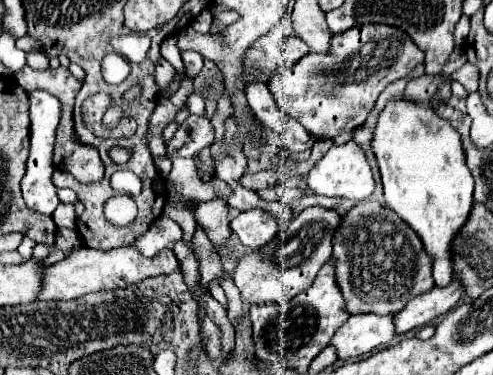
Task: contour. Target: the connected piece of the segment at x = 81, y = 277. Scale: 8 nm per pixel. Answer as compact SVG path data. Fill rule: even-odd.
M82 247L76 253L68 255L64 261L60 261L56 265L48 265L48 269L44 269L42 289L40 289L40 295L36 297L36 301L76 299L76 297L92 293L92 291L126 287L126 285L142 281L146 277L170 275L176 269L180 269L180 265L178 265L178 259L176 259L172 249L166 249L152 259L146 259L138 251L134 251L132 247L120 247L120 249L110 249L110 251L98 251L98 249Z

